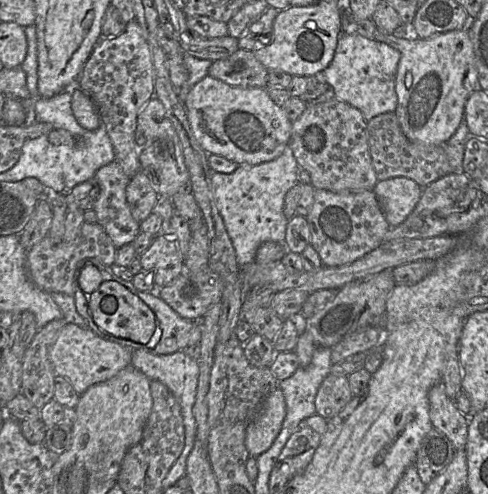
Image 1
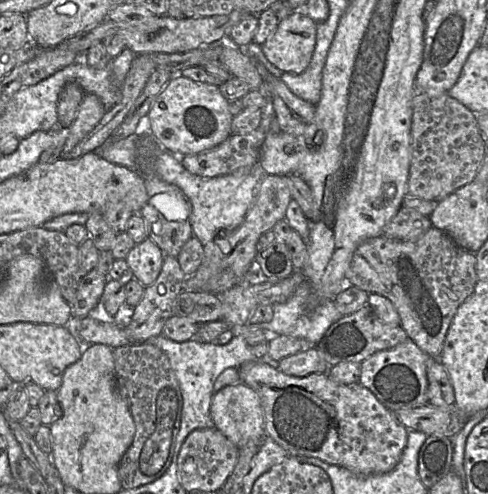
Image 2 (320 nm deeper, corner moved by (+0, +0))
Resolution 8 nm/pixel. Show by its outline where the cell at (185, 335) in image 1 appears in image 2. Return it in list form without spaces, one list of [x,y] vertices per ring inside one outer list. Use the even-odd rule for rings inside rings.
[[[260,359],[242,364],[238,372],[241,382],[250,386],[260,397],[265,437],[271,437],[288,455],[318,458],[362,475],[388,473],[399,463],[407,444],[408,429],[359,381],[342,384],[333,380],[328,373],[291,376],[281,372],[275,363]]]

